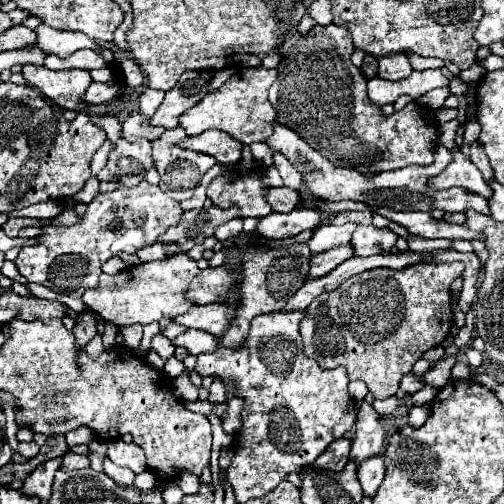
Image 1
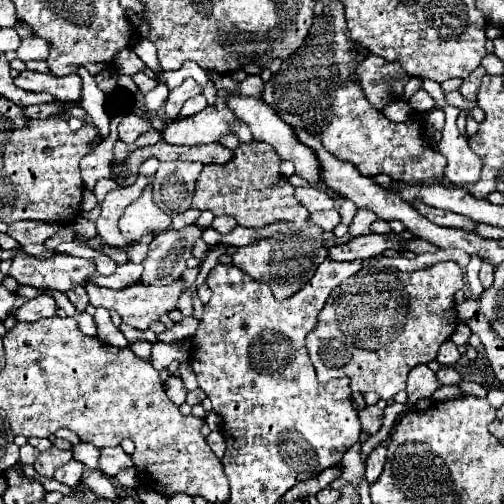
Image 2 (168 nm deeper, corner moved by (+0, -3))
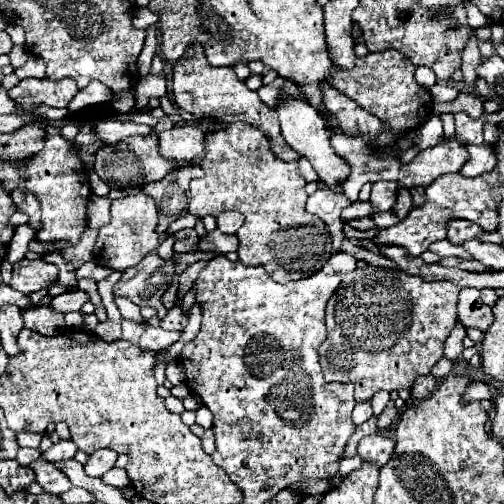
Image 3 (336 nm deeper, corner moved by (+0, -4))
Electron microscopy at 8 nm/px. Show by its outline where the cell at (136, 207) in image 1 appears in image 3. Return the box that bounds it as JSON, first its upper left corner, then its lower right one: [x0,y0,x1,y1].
[10,259,58,295]

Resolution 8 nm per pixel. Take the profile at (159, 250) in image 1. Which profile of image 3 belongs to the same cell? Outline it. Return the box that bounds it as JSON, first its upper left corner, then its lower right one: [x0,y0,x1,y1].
[94,191,160,269]

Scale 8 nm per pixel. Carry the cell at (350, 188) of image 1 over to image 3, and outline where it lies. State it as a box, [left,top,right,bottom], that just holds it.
[172,45,298,161]

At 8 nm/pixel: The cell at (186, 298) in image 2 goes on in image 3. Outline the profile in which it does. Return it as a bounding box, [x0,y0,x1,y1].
[160,305,188,331]

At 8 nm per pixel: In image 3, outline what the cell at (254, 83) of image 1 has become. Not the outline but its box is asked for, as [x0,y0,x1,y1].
[160,125,206,163]

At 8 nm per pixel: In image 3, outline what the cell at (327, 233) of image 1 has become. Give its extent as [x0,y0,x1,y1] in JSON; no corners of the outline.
[370,181,400,217]

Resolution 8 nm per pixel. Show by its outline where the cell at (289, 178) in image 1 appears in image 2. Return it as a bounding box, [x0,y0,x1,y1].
[296,188,334,212]

